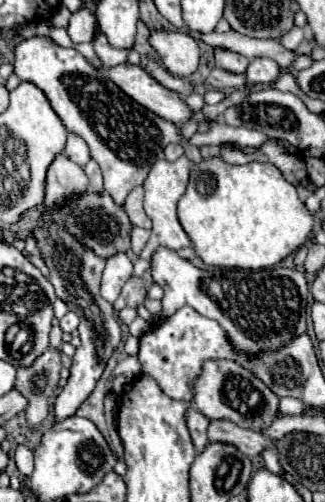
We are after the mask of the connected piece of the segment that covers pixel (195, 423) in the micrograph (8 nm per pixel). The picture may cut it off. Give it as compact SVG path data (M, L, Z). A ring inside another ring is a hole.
M189 409L187 427L189 427L189 433L191 433L191 439L193 439L195 449L201 453L205 449L205 445L209 443L209 439L207 439L209 419L205 419L205 415L201 415L197 409Z

